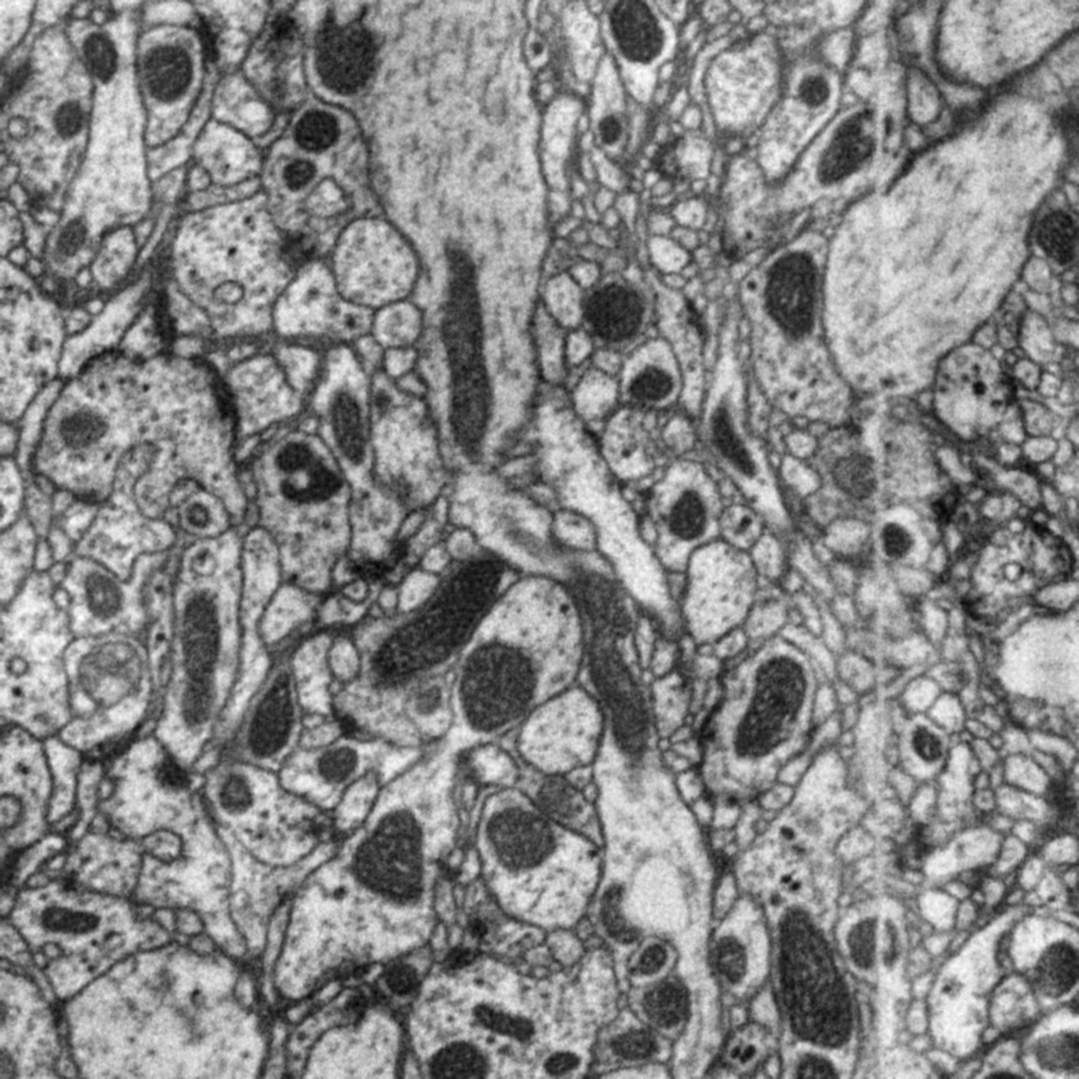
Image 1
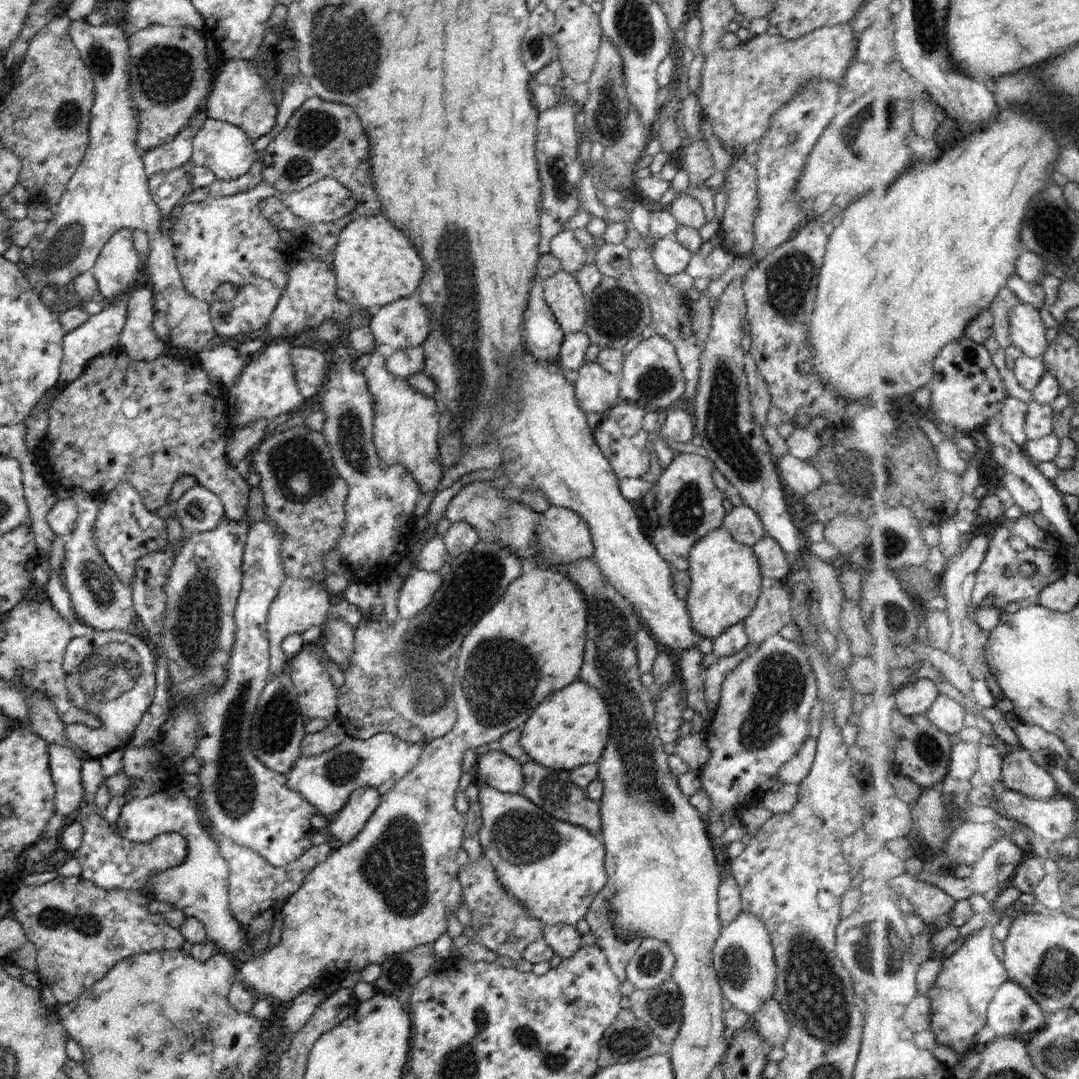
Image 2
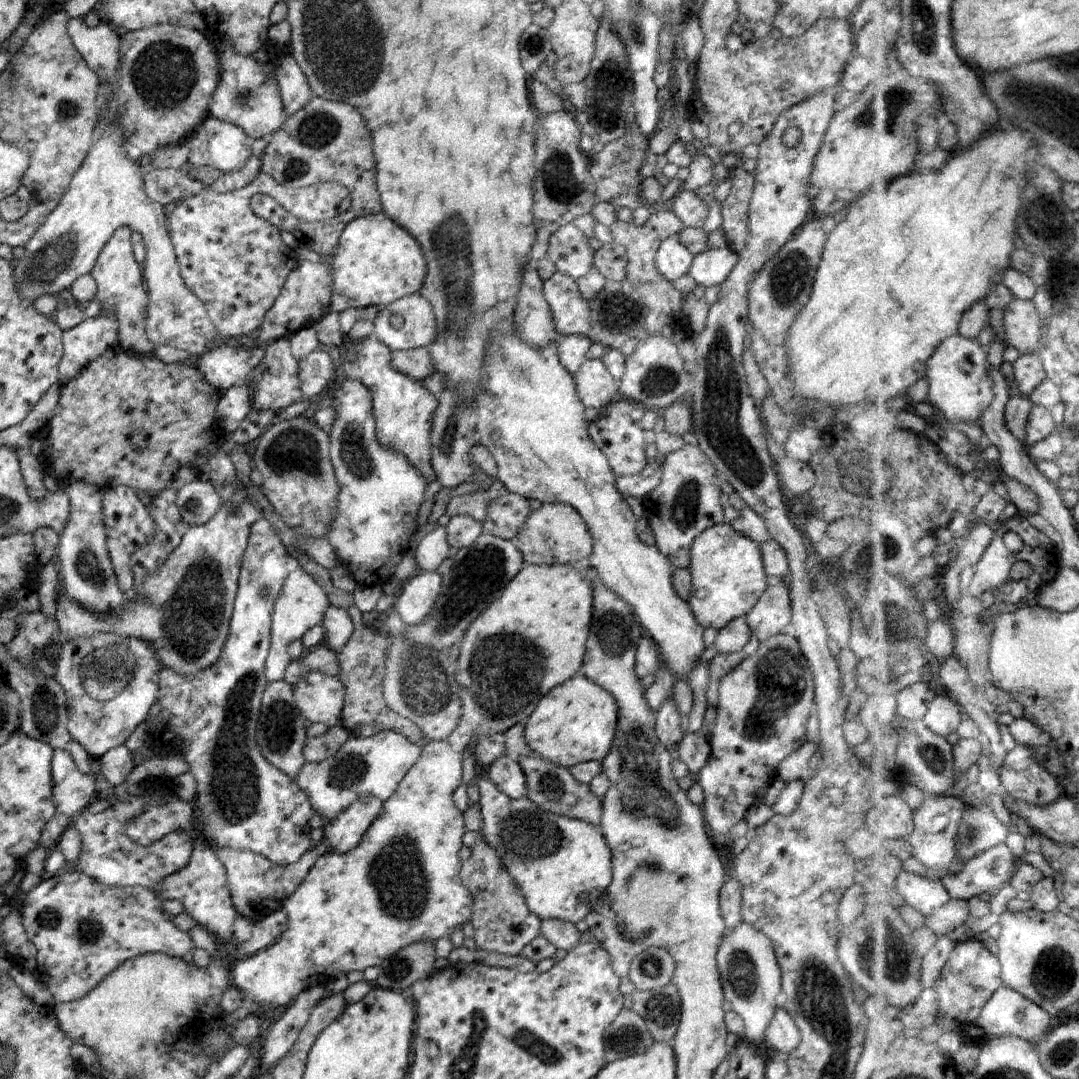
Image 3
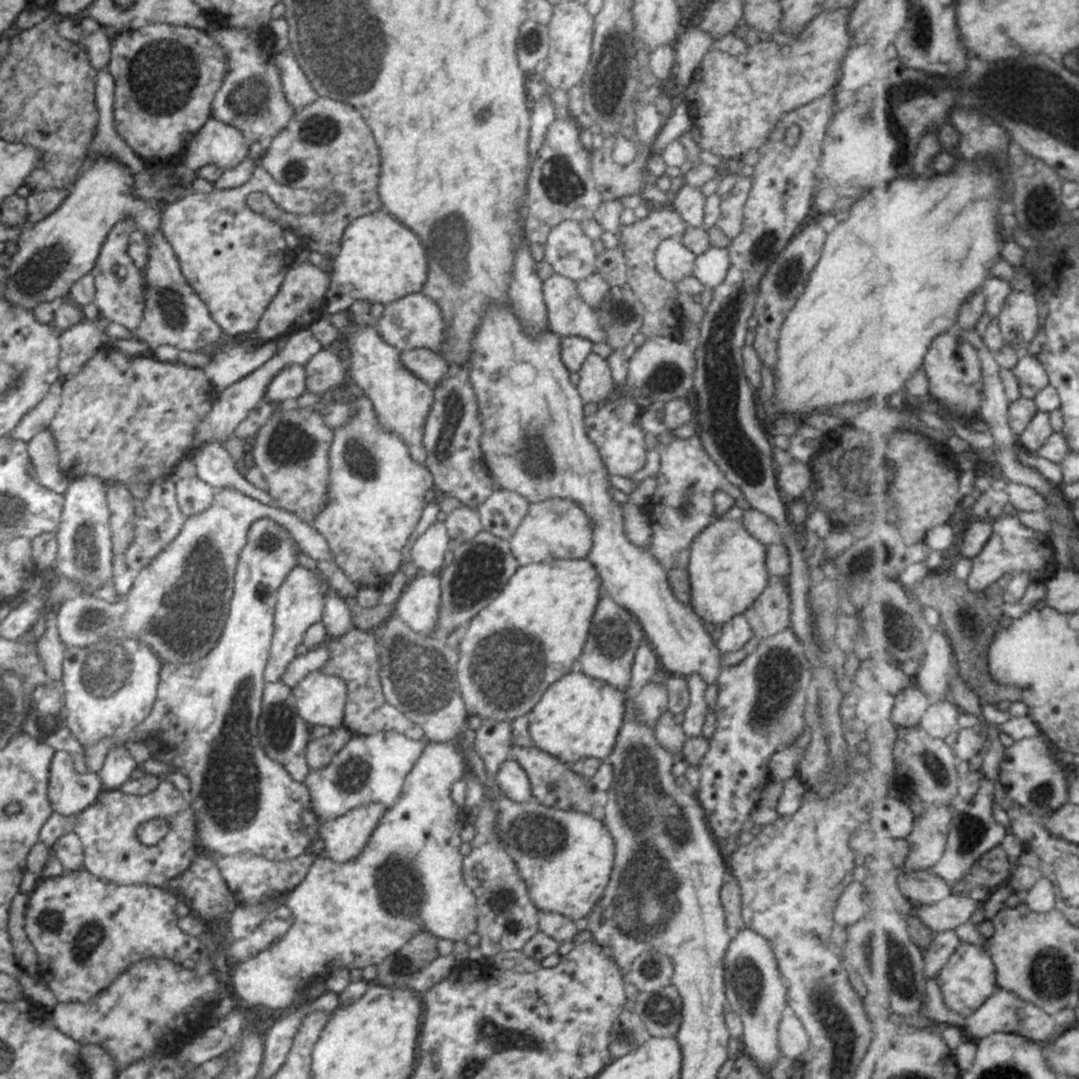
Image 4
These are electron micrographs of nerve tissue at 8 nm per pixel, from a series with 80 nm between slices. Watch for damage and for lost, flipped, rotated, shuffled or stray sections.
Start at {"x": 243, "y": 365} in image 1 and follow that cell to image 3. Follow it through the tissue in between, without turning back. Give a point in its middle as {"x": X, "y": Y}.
{"x": 275, "y": 386}

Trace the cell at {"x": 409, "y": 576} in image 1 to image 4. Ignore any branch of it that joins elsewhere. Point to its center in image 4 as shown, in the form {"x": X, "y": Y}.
{"x": 418, "y": 606}

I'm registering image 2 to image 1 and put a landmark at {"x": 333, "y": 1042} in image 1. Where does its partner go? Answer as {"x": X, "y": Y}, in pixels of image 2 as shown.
{"x": 333, "y": 1042}

